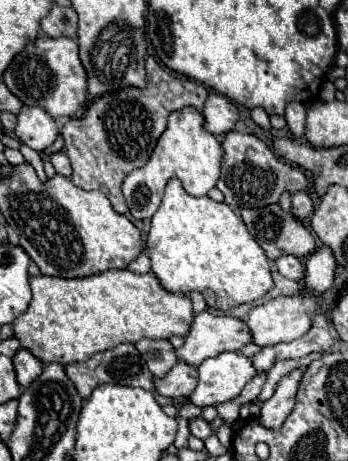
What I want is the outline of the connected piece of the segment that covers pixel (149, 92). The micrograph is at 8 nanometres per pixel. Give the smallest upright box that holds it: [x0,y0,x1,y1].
[61,56,209,214]

